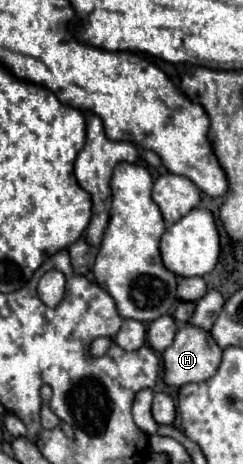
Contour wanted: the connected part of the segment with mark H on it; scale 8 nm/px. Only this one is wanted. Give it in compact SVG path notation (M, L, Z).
M186 324L176 332L176 338L170 348L164 350L162 354L164 360L164 380L166 384L180 388L190 382L200 382L208 380L208 376L216 374L216 368L220 366L222 360L222 348L216 344L216 340L210 336L208 330L202 330L194 324Z

